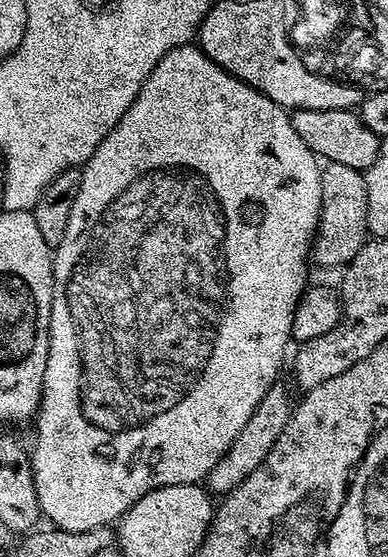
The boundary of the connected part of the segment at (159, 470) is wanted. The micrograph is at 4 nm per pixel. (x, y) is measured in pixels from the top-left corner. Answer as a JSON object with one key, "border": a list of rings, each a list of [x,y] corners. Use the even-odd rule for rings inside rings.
{"border":[[[196,44],[181,45],[171,50],[147,75],[139,95],[127,107],[122,117],[117,118],[113,132],[107,134],[103,143],[90,155],[79,173],[80,181],[78,191],[74,197],[74,205],[71,207],[70,219],[67,222],[67,231],[63,241],[59,243],[53,255],[53,292],[55,294],[55,308],[51,311],[49,320],[49,354],[47,355],[47,371],[45,372],[46,383],[41,392],[41,405],[37,409],[35,426],[37,425],[37,442],[31,445],[31,460],[34,475],[34,489],[38,495],[40,512],[50,517],[56,528],[67,532],[86,532],[91,529],[104,529],[112,526],[121,516],[128,511],[143,495],[155,491],[169,484],[198,484],[208,478],[211,467],[219,463],[219,459],[231,447],[235,435],[243,431],[243,423],[251,419],[251,411],[259,407],[259,399],[267,395],[267,391],[278,380],[281,373],[281,360],[285,357],[285,348],[291,345],[293,336],[293,317],[297,314],[297,305],[301,302],[307,288],[305,281],[305,261],[310,260],[311,246],[317,236],[317,224],[321,214],[321,165],[319,158],[313,154],[299,139],[299,131],[295,131],[293,118],[281,106],[276,105],[267,95],[255,91],[247,83],[243,83],[238,77],[231,76],[223,67],[219,67],[209,56]]]}

